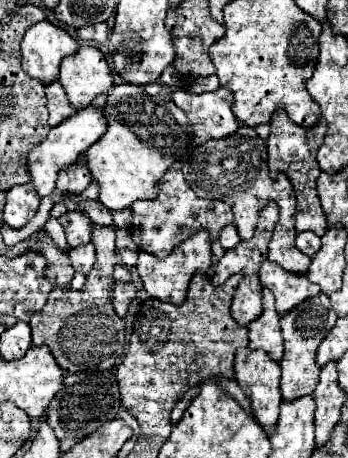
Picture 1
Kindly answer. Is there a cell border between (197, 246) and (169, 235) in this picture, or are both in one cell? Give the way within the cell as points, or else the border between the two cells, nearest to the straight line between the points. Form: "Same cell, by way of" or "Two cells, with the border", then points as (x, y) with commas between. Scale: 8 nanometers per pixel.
Two cells, with the border (169, 256), (177, 246), (180, 246), (187, 238), (193, 237), (193, 234), (200, 233), (201, 230), (209, 233), (209, 240), (211, 242)

